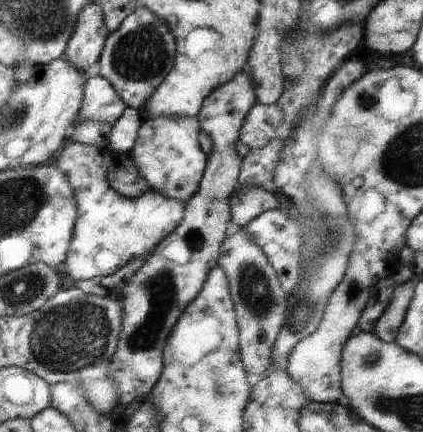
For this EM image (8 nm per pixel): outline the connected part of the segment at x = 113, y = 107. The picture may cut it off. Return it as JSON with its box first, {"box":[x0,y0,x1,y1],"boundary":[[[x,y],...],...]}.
{"box":[75,77,128,127],"boundary":[[[91,77],[87,83],[83,113],[75,127],[85,119],[102,120],[114,126],[128,108],[119,89],[107,77]]]}

